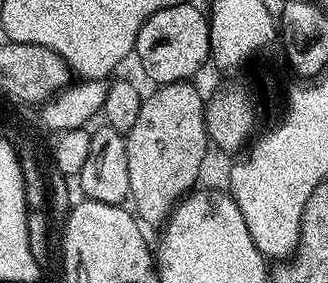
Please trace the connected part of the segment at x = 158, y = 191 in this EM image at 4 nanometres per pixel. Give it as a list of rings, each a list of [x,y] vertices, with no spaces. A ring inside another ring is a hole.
[[[177,81],[176,83],[168,83],[167,85],[159,85],[153,90],[155,93],[147,92],[142,98],[142,106],[140,107],[140,116],[136,119],[136,127],[132,127],[132,131],[125,133],[126,150],[128,151],[128,187],[130,188],[129,200],[134,201],[132,204],[133,212],[136,214],[139,222],[143,226],[155,225],[161,226],[174,210],[175,205],[187,196],[198,185],[198,176],[200,175],[200,159],[208,156],[208,150],[211,148],[212,142],[206,135],[206,101],[204,97],[198,94],[198,89],[194,83],[190,81]]]

